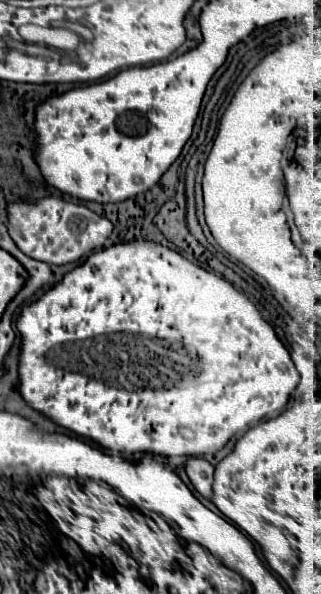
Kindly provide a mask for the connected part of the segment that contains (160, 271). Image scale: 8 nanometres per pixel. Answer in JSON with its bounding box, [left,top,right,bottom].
[17,241,299,456]

